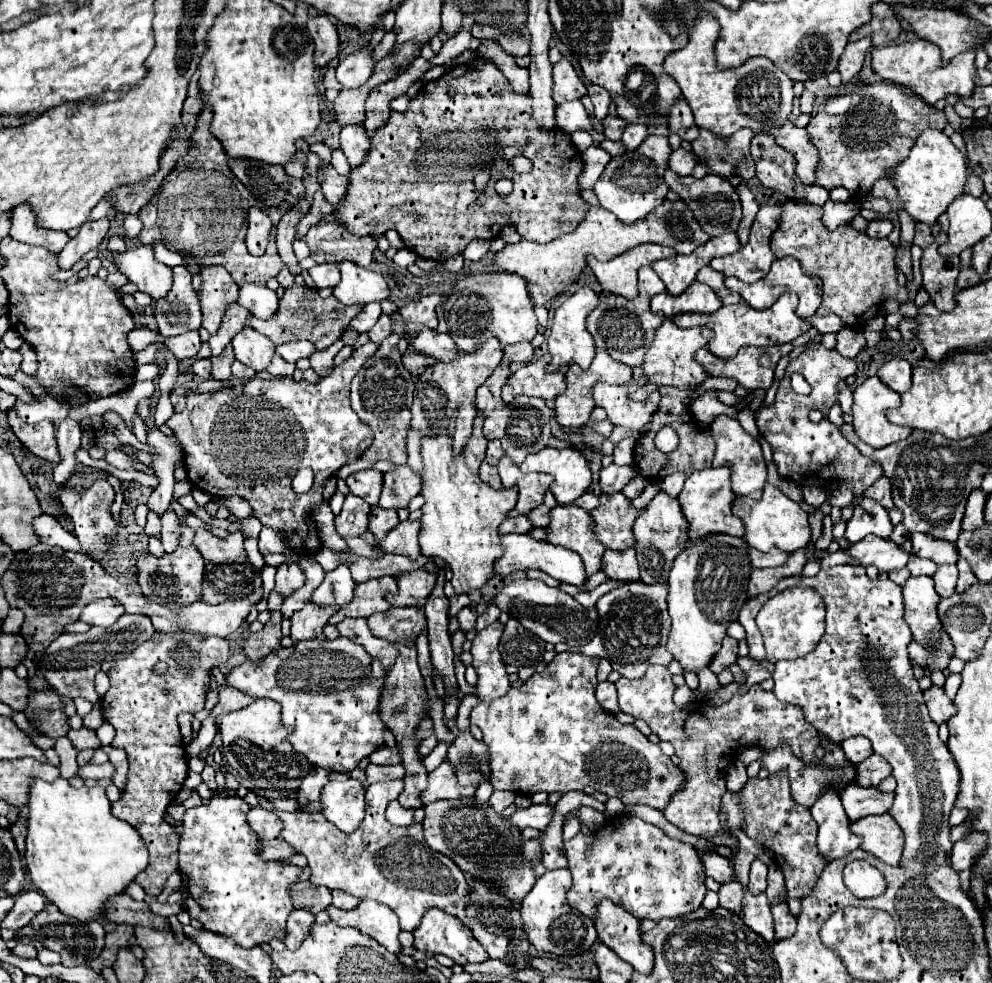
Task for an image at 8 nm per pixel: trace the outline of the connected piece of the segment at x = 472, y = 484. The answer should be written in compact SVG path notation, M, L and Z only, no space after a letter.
M442 432L438 436L422 436L420 440L422 450L422 488L420 496L426 500L422 506L422 518L420 518L420 548L424 556L438 556L452 568L452 586L456 594L466 594L472 588L484 586L486 580L492 578L494 562L502 556L500 548L500 534L498 526L508 516L508 512L516 506L516 488L492 488L490 484L482 482L478 474L470 472L464 454L452 452L452 436L448 432Z

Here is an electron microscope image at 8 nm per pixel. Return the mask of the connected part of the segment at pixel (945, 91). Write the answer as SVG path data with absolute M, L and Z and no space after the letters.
M908 40L902 44L882 46L872 50L872 68L874 72L884 78L892 80L904 86L910 86L918 96L922 96L924 102L936 104L940 98L946 98L948 94L956 96L970 96L976 88L976 66L974 66L974 50L966 50L958 56L954 56L946 66L942 64L942 54L938 52L936 44L928 40Z

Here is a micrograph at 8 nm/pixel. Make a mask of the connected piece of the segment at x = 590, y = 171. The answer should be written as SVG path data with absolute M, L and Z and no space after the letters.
M590 146L590 148L582 150L580 156L584 162L584 170L578 178L578 186L580 186L580 190L592 190L594 182L600 178L604 166L610 162L612 156L606 150L602 150L600 146Z

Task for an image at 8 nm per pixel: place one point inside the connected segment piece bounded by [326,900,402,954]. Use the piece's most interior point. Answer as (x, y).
(378, 921)

